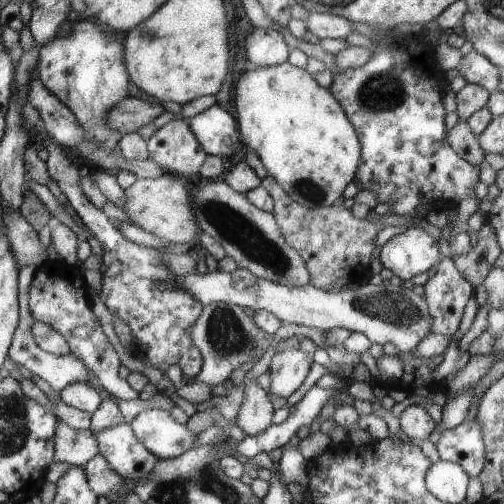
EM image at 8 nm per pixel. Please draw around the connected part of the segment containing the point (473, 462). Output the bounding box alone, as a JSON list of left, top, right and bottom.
[436,419,486,478]

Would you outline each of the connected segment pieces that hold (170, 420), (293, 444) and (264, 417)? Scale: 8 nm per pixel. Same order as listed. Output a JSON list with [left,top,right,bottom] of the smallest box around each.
[[129,409,197,460],[278,436,308,486],[236,380,274,437]]

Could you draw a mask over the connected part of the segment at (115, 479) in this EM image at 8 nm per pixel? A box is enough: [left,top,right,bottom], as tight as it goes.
[83,455,129,497]

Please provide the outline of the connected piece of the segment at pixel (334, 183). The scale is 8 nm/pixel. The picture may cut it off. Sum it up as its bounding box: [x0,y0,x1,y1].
[235,61,362,209]

